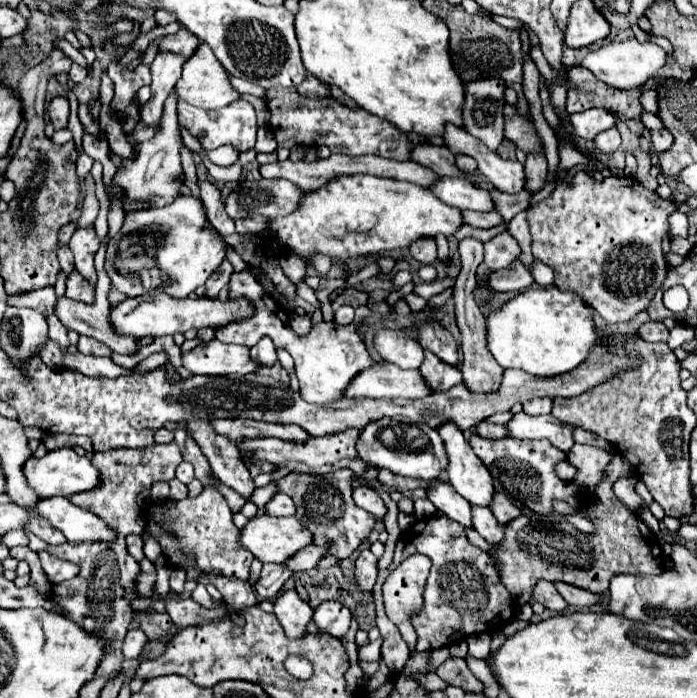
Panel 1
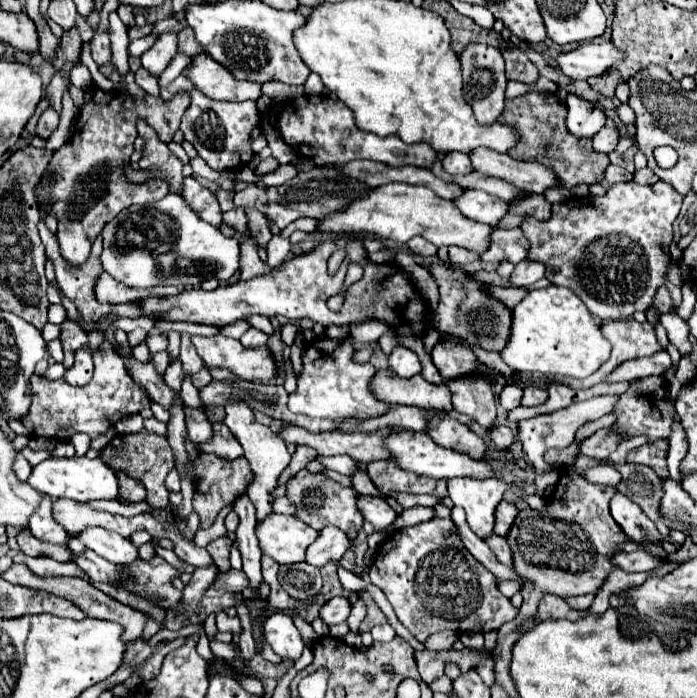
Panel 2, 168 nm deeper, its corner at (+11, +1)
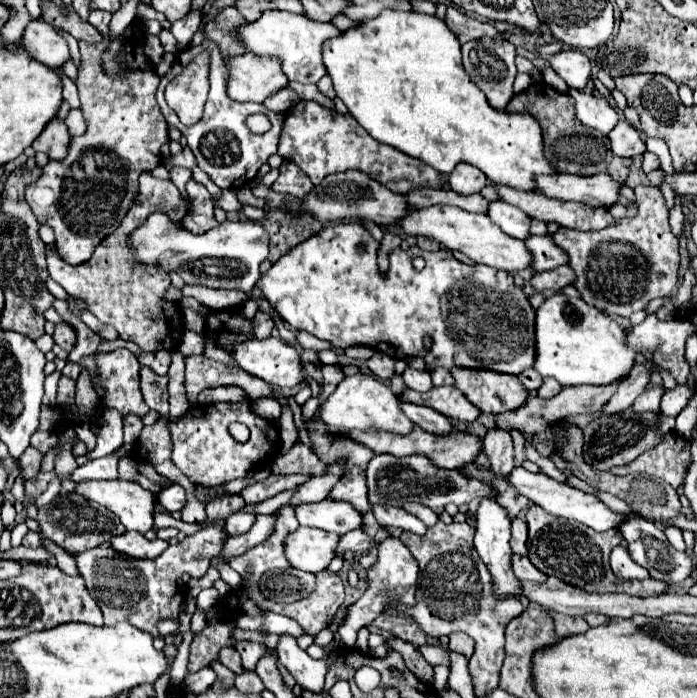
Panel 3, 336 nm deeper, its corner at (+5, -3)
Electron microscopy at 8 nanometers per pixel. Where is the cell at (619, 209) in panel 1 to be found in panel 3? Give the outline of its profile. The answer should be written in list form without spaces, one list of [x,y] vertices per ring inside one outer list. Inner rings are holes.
[[[638,186],[634,190],[636,202],[638,202],[638,216],[634,218],[622,218],[616,226],[598,230],[598,232],[580,232],[570,228],[560,228],[556,234],[552,234],[554,242],[566,250],[570,256],[570,266],[576,272],[576,290],[582,294],[582,300],[604,314],[610,316],[622,316],[630,318],[634,312],[644,310],[644,306],[660,296],[668,296],[672,288],[678,282],[678,264],[680,264],[680,252],[678,252],[678,240],[670,230],[668,224],[668,208],[664,204],[664,196],[660,188],[654,186]]]

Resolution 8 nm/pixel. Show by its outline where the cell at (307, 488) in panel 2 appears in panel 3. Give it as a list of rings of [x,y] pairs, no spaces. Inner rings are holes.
[[[352,466],[338,480],[338,486],[334,486],[334,490],[330,492],[330,498],[348,500],[350,504],[358,506],[358,510],[362,514],[366,514],[370,510],[370,502],[368,502],[368,490],[366,490],[366,474],[364,474],[364,470],[360,470],[358,466]]]

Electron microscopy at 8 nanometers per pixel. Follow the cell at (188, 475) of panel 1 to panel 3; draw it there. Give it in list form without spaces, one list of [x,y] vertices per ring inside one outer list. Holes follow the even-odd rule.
[[[172,484],[170,488],[166,488],[160,496],[158,496],[158,502],[170,512],[180,512],[184,506],[186,506],[186,492],[180,484]]]

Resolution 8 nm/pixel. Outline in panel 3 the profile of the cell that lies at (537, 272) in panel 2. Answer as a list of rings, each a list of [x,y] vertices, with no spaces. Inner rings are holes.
[[[560,266],[560,268],[554,268],[554,270],[548,270],[548,272],[538,272],[532,282],[530,282],[538,292],[558,292],[562,290],[564,286],[570,286],[574,284],[574,270],[570,270],[570,266]]]

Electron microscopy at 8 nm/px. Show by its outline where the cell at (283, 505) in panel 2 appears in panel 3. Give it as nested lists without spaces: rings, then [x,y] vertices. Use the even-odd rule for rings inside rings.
[[[324,500],[318,504],[302,504],[296,508],[300,526],[314,526],[336,534],[346,534],[362,526],[362,514],[350,502]]]

